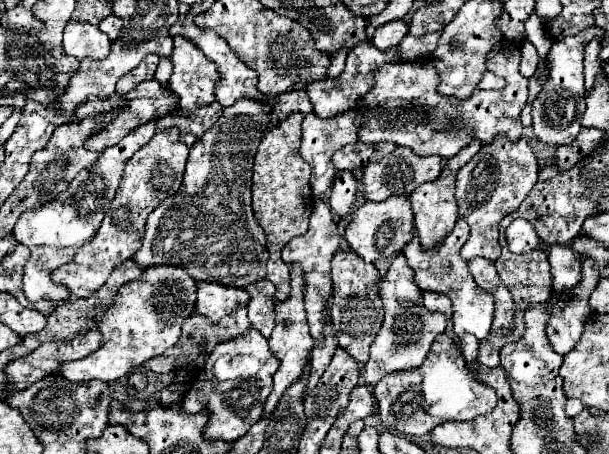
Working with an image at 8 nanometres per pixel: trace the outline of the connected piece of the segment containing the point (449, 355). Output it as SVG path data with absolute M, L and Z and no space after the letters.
M445 333L435 337L421 367L385 375L375 385L375 397L381 421L403 437L421 437L445 421L469 421L479 415L487 415L497 403L493 389L475 381L455 341Z

